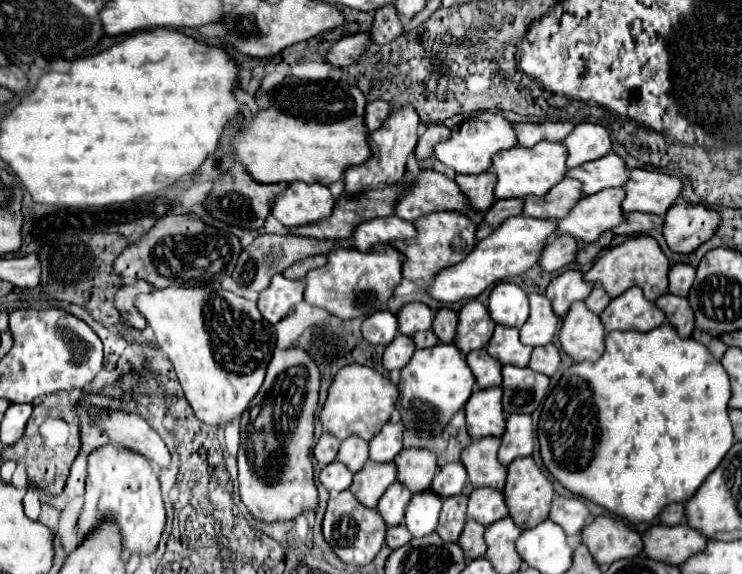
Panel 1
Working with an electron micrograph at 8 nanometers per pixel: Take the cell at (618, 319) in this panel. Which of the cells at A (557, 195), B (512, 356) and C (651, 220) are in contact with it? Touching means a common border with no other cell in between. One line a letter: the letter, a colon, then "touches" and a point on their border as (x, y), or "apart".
A: apart
B: apart
C: apart

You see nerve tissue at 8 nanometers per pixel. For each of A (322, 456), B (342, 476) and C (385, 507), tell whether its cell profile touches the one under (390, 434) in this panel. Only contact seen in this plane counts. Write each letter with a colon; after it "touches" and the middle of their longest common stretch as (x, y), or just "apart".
A: apart
B: apart
C: apart

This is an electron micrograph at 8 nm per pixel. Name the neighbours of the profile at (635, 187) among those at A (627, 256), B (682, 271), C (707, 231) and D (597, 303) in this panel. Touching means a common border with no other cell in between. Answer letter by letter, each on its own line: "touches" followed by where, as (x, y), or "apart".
A: apart
B: apart
C: touches (669, 208)
D: apart

